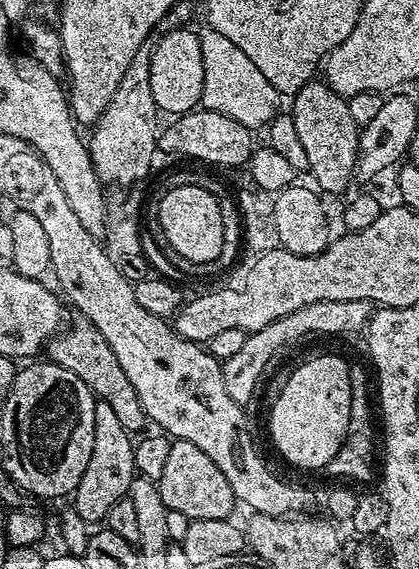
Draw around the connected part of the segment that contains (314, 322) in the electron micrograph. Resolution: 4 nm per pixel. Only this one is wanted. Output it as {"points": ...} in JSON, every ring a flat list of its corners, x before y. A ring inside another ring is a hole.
{"points":[[318,300,309,306,301,306,301,310,293,310,293,314,285,314,285,318,277,318,277,322,269,322,269,326,261,330,250,333,245,346,241,346,241,350,237,350,233,358,222,361,223,381,225,390,229,390,229,398,233,398,233,402,238,404,250,405,263,371,290,340,299,340,302,336,339,336,342,332,366,329,372,311,370,300]]}

